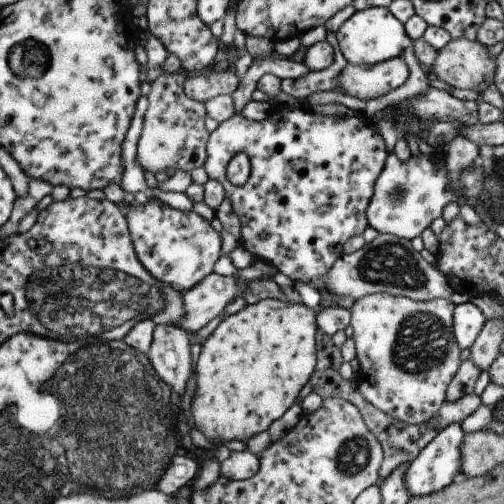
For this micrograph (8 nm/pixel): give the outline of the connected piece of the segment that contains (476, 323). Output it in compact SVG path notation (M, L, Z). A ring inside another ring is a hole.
M471 301L460 303L452 312L452 333L460 350L469 348L486 318Z

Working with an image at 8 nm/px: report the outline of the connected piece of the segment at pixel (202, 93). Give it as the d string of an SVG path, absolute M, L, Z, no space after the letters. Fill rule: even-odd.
M230 67L220 72L193 72L186 74L182 87L190 98L204 103L217 95L230 95L238 82L234 70Z

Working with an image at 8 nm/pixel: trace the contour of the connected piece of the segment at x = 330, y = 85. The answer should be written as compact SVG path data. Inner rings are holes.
M327 30L323 31L323 40L333 48L333 62L327 68L323 68L320 71L307 71L299 78L280 80L280 90L285 92L285 94L295 98L307 98L310 94L325 92L325 90L342 92L336 86L336 78L340 68L345 66L346 60L339 50L334 33Z

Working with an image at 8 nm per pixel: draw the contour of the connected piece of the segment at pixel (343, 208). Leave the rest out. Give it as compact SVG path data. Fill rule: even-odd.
M271 104L268 116L263 120L247 120L245 117L234 114L227 120L221 121L215 129L209 133L205 148L206 155L203 163L203 170L205 170L208 179L215 179L218 183L221 183L224 195L231 201L230 205L240 222L240 246L244 250L248 250L255 259L273 265L277 272L288 276L292 281L301 280L303 282L308 282L317 290L320 296L323 294L332 294L324 288L324 276L327 270L330 269L332 262L338 256L342 255L341 248L343 248L345 240L351 238L351 236L360 235L362 230L368 226L366 222L366 206L370 201L375 179L380 175L381 169L384 167L384 160L388 155L381 135L369 125L369 119L358 114L349 117L323 117L313 114L309 107L295 106L294 108L289 108L285 105ZM237 152L243 152L250 162L248 178L245 178L244 182L240 184L233 183L230 178L225 176L227 162L229 162L231 157L237 154Z

